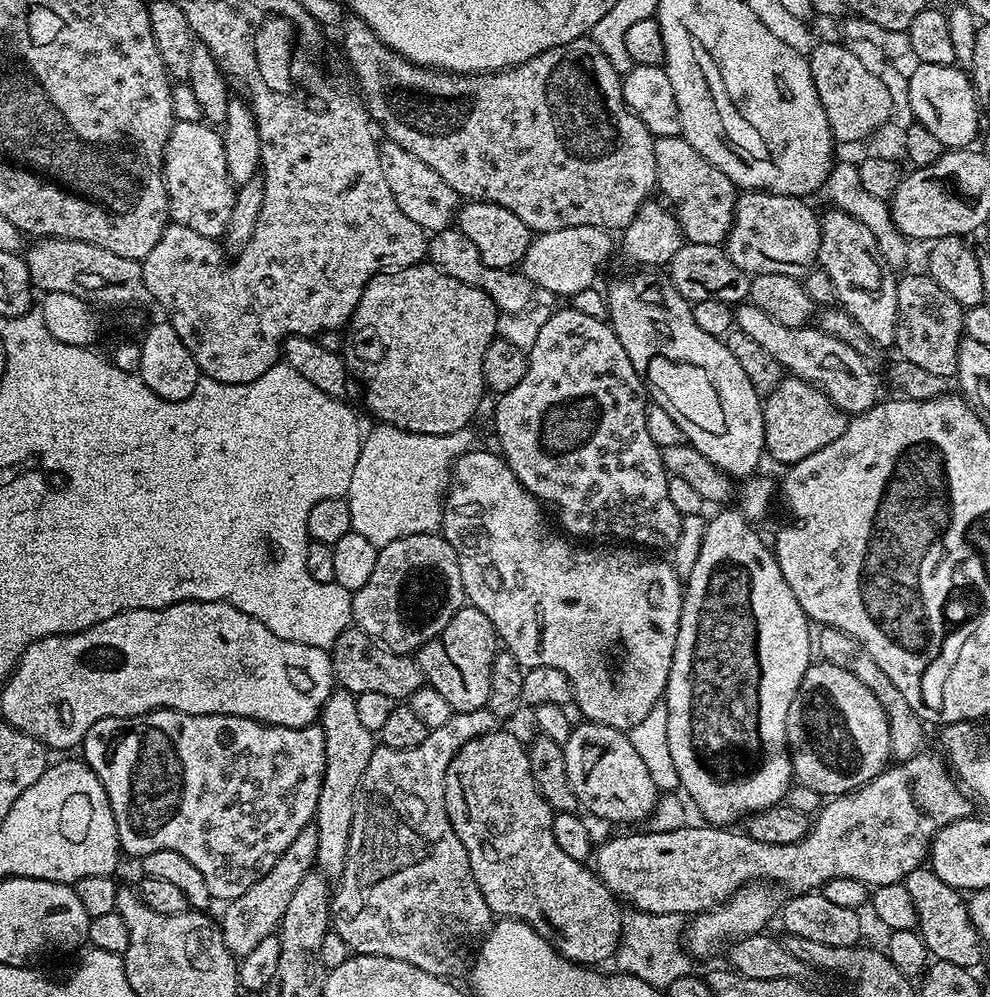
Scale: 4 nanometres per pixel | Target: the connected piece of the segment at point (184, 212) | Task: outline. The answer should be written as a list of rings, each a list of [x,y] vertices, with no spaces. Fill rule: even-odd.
[[[204,122],[173,123],[164,147],[164,181],[168,211],[175,223],[190,226],[199,236],[220,238],[227,233],[236,194],[226,170],[224,138],[215,127]]]

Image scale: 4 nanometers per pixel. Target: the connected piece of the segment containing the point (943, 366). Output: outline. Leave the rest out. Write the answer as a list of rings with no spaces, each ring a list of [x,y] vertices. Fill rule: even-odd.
[[[927,274],[903,276],[897,279],[898,286],[898,326],[896,327],[895,351],[903,359],[922,366],[922,370],[938,378],[955,377],[958,366],[958,350],[964,336],[964,314],[961,308],[934,278]]]

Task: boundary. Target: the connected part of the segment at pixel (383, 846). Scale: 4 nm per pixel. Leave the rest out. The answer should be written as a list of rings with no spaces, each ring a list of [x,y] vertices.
[[[488,707],[469,712],[452,712],[449,720],[444,720],[440,725],[429,731],[426,742],[419,746],[410,746],[410,750],[394,750],[377,746],[372,752],[370,766],[366,766],[366,774],[362,774],[360,789],[356,791],[356,805],[354,806],[354,822],[350,826],[350,846],[346,854],[346,866],[340,875],[338,883],[332,893],[332,906],[330,909],[330,924],[335,932],[347,942],[353,953],[364,955],[385,955],[386,958],[396,958],[401,962],[408,962],[411,966],[418,966],[427,973],[443,978],[457,978],[465,975],[470,961],[474,956],[474,949],[484,939],[489,928],[494,923],[494,914],[486,906],[486,898],[482,898],[482,890],[474,882],[474,874],[470,870],[470,858],[466,858],[466,846],[462,846],[462,838],[454,834],[454,826],[450,822],[450,814],[446,810],[446,794],[444,783],[446,782],[446,770],[450,762],[474,737],[487,732],[495,732],[498,728],[496,715]]]

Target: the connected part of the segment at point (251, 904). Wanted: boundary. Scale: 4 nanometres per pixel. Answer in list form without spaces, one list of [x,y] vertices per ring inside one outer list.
[[[315,827],[303,828],[298,838],[294,838],[294,842],[286,846],[282,858],[278,858],[274,866],[270,866],[261,880],[254,882],[254,886],[250,886],[246,894],[223,905],[224,917],[219,917],[218,923],[222,938],[233,956],[243,958],[250,954],[250,950],[256,949],[262,938],[273,935],[279,929],[282,914],[286,914],[286,905],[290,903],[294,890],[298,890],[298,882],[302,882],[302,878],[306,878],[306,874],[316,868],[317,854],[318,834]]]

